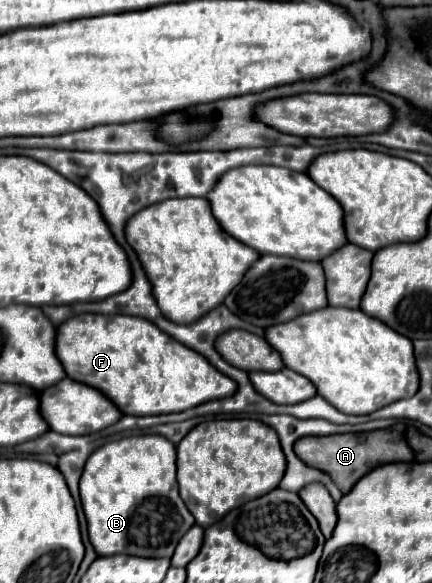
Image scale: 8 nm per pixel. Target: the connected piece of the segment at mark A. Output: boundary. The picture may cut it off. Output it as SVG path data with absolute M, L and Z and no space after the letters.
M403 424L391 426L387 430L375 430L365 434L331 434L331 436L305 436L295 442L295 454L307 464L317 466L319 470L325 470L337 488L347 494L355 482L371 472L373 468L387 464L387 462L409 462L413 460L413 454L403 438Z

